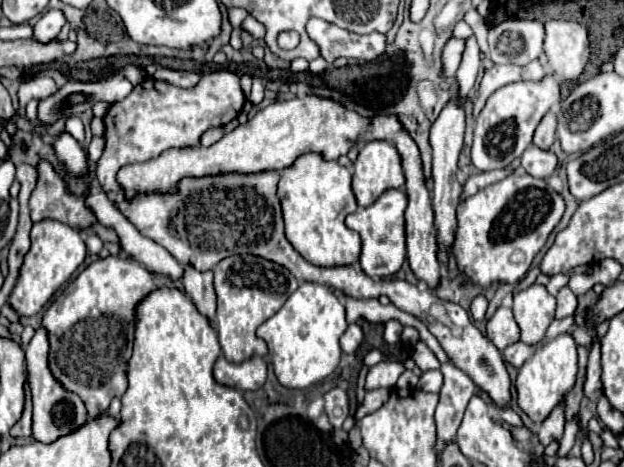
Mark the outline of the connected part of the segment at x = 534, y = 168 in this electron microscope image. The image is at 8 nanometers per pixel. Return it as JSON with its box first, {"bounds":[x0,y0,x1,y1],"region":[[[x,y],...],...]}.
{"bounds":[521,146,557,178],"region":[[[531,146],[521,154],[521,166],[533,178],[547,178],[557,168],[557,156],[551,150],[543,152],[541,148]]]}

